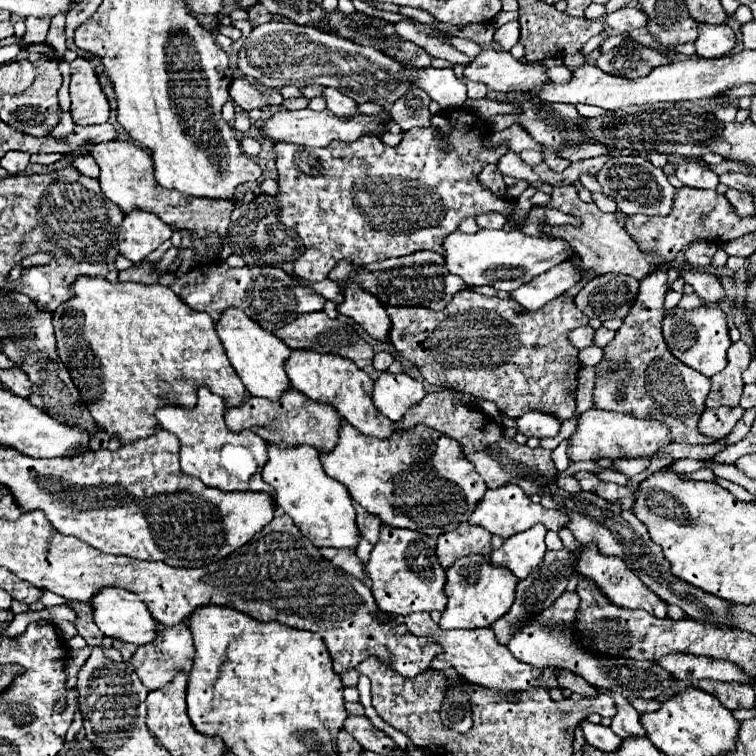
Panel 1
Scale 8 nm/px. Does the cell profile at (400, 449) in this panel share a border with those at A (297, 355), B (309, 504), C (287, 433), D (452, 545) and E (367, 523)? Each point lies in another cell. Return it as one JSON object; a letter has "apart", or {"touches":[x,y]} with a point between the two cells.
{"A":{"touches":[367,434]},"B":{"touches":[332,477]},"C":{"touches":[337,440]},"D":{"touches":[452,529]},"E":{"touches":[367,510]}}

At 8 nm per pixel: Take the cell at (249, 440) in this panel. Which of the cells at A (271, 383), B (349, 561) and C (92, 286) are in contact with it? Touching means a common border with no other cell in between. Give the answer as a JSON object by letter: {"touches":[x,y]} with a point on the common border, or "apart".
{"A":"apart","B":"apart","C":{"touches":[191,406]}}

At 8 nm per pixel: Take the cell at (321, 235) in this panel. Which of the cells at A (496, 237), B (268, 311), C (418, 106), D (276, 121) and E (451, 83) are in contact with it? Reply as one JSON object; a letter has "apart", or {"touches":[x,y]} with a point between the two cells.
{"A":{"touches":[445,238]},"B":{"touches":[300,279]},"C":{"touches":[417,127]},"D":{"touches":[327,144]},"E":{"touches":[452,109]}}

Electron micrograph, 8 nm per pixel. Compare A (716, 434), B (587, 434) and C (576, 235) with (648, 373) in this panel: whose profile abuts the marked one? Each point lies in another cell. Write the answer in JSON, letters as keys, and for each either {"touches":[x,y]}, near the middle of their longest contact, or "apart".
{"A":{"touches":[700,431]},"B":{"touches":[639,416]},"C":{"touches":[650,271]}}

